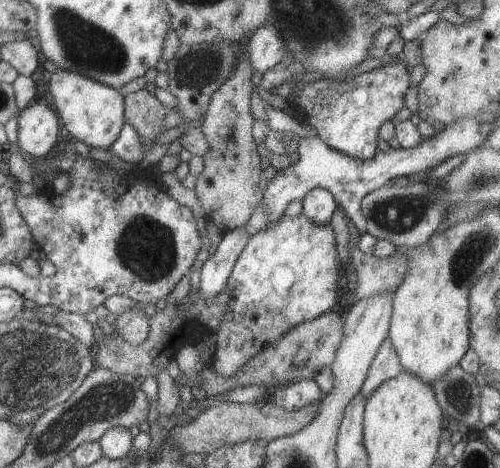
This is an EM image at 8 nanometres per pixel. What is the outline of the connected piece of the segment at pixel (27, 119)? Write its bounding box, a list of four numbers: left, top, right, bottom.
[17,100,60,160]

